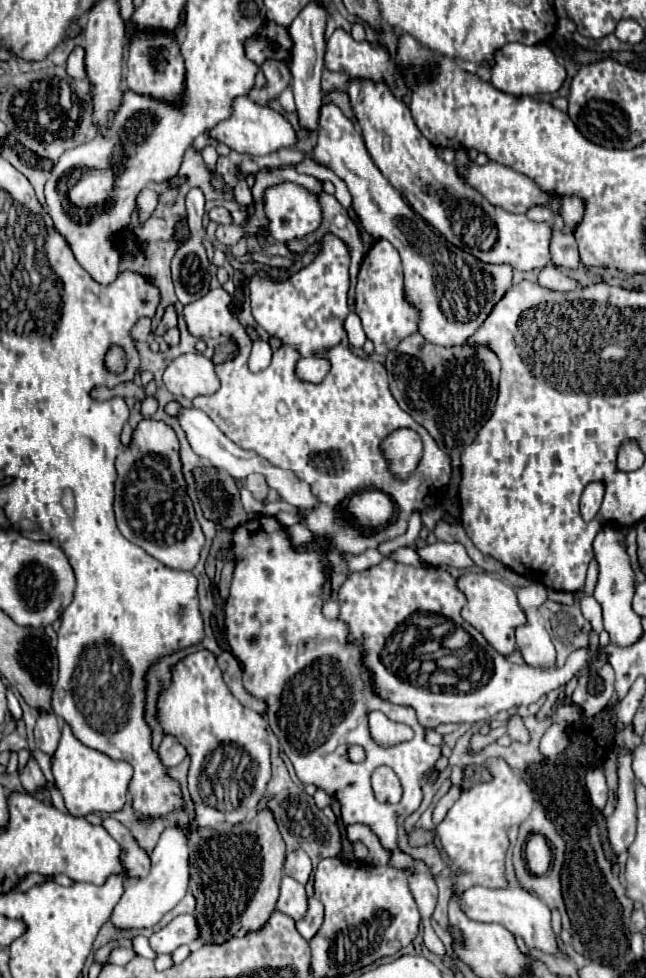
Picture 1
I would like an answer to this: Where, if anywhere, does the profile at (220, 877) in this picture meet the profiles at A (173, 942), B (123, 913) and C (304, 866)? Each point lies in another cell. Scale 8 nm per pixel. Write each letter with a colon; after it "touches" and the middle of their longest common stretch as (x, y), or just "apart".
A: touches (197, 927)
B: touches (188, 867)
C: touches (283, 863)

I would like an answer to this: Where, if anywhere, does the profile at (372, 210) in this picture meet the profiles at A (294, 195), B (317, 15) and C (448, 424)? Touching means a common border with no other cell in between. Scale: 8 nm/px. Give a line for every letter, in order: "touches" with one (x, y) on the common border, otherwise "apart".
A: apart
B: touches (319, 115)
C: touches (439, 344)

